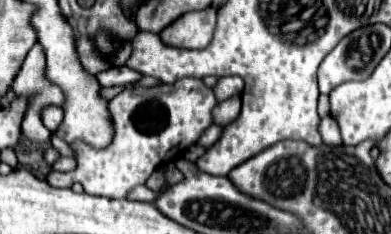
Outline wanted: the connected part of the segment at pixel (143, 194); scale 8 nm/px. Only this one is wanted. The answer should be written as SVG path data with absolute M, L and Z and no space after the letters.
M138 187L138 189L130 191L128 199L132 199L132 201L154 201L156 193L150 191L150 189L146 189L146 187Z

